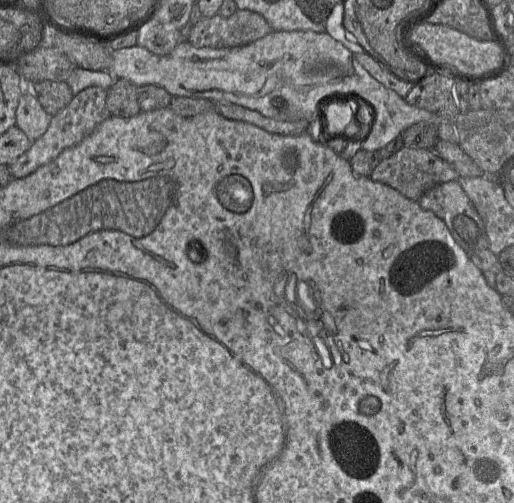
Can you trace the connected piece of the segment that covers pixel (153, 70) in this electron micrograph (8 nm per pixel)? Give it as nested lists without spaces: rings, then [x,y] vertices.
[[[273,31],[271,33],[269,33],[268,35],[266,35],[265,37],[253,42],[253,43],[250,43],[248,45],[244,45],[244,46],[240,46],[240,47],[233,47],[233,48],[210,48],[210,47],[201,47],[201,48],[197,48],[195,46],[193,46],[190,42],[188,42],[187,40],[182,40],[175,48],[172,52],[170,52],[169,54],[167,55],[156,55],[156,54],[153,54],[152,52],[150,52],[149,50],[147,50],[146,48],[144,47],[140,47],[139,45],[136,45],[136,46],[133,46],[133,47],[128,47],[128,48],[122,48],[122,49],[119,49],[119,50],[116,50],[116,51],[111,51],[111,56],[112,56],[112,64],[110,66],[110,68],[108,69],[108,71],[114,75],[115,77],[117,78],[121,78],[121,79],[125,79],[125,80],[128,80],[130,81],[132,84],[134,84],[135,86],[137,87],[141,87],[141,86],[144,86],[144,85],[157,85],[157,86],[160,86],[162,88],[164,88],[168,93],[170,93],[170,95],[172,97],[190,97],[190,98],[203,98],[203,99],[207,99],[207,100],[210,100],[210,101],[213,101],[213,102],[228,102],[228,103],[231,103],[231,104],[235,104],[235,105],[239,105],[239,106],[242,106],[242,107],[245,107],[247,109],[250,109],[250,110],[253,110],[253,111],[257,111],[259,112],[261,115],[265,116],[265,117],[268,117],[268,118],[272,118],[272,119],[276,119],[276,120],[282,120],[282,121],[296,121],[296,120],[300,120],[300,119],[306,119],[308,122],[311,123],[311,128],[312,128],[312,122],[316,119],[317,117],[317,112],[323,110],[325,108],[325,103],[326,103],[326,100],[329,96],[332,96],[332,95],[336,95],[338,94],[337,96],[337,100],[341,100],[341,97],[343,97],[344,95],[349,95],[348,97],[344,97],[341,101],[344,102],[344,101],[348,101],[348,100],[351,100],[352,103],[351,103],[351,109],[356,109],[356,105],[358,105],[359,107],[361,107],[361,103],[367,103],[370,107],[370,111],[373,115],[373,121],[372,121],[372,124],[371,124],[371,128],[370,128],[370,131],[367,135],[367,137],[365,137],[363,140],[362,140],[362,146],[361,146],[361,149],[363,150],[367,150],[367,151],[376,151],[376,150],[379,150],[381,149],[382,147],[384,147],[385,145],[387,145],[390,141],[394,140],[395,138],[401,136],[402,132],[405,131],[408,127],[416,124],[416,123],[419,123],[419,122],[428,122],[428,123],[432,123],[434,125],[440,125],[443,121],[453,121],[453,120],[450,120],[450,119],[447,119],[447,118],[443,118],[435,113],[432,113],[432,112],[429,112],[425,109],[420,109],[420,108],[417,108],[415,106],[411,106],[409,105],[404,98],[400,97],[395,91],[391,90],[391,89],[388,89],[386,88],[384,85],[382,85],[380,82],[378,82],[376,79],[374,79],[363,67],[362,65],[357,61],[355,55],[350,51],[348,50],[342,43],[334,40],[329,34],[327,34],[326,32],[325,33],[317,33],[317,32],[314,32],[314,31]]]

